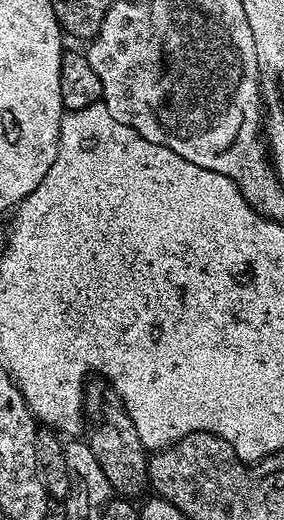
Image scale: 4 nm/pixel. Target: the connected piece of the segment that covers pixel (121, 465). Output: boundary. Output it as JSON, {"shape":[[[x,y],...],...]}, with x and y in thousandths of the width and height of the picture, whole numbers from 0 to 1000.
{"shape":[[[320,731],[303,737],[289,802],[299,806],[299,819],[320,825],[313,856],[327,877],[342,877],[342,892],[356,892],[356,908],[370,908],[370,923],[384,923],[394,944],[437,960],[475,962],[475,956],[525,935],[525,873],[504,863],[482,823],[433,787],[433,773],[373,733]]]}

